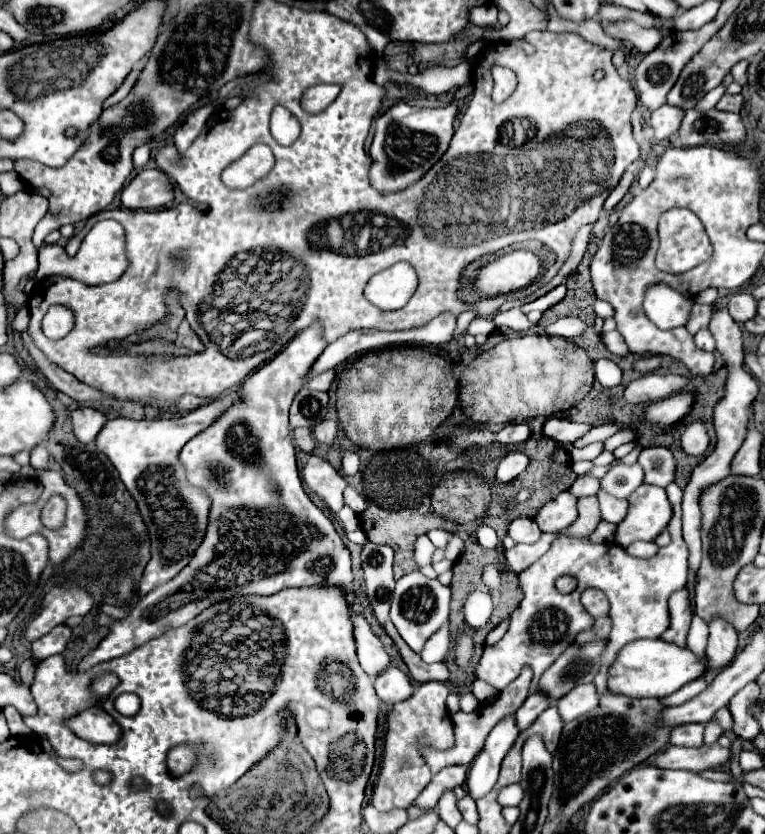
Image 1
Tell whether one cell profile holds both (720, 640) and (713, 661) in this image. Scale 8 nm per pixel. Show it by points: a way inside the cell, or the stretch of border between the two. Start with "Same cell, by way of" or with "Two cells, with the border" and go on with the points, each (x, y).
Same cell, by way of (718, 650)

